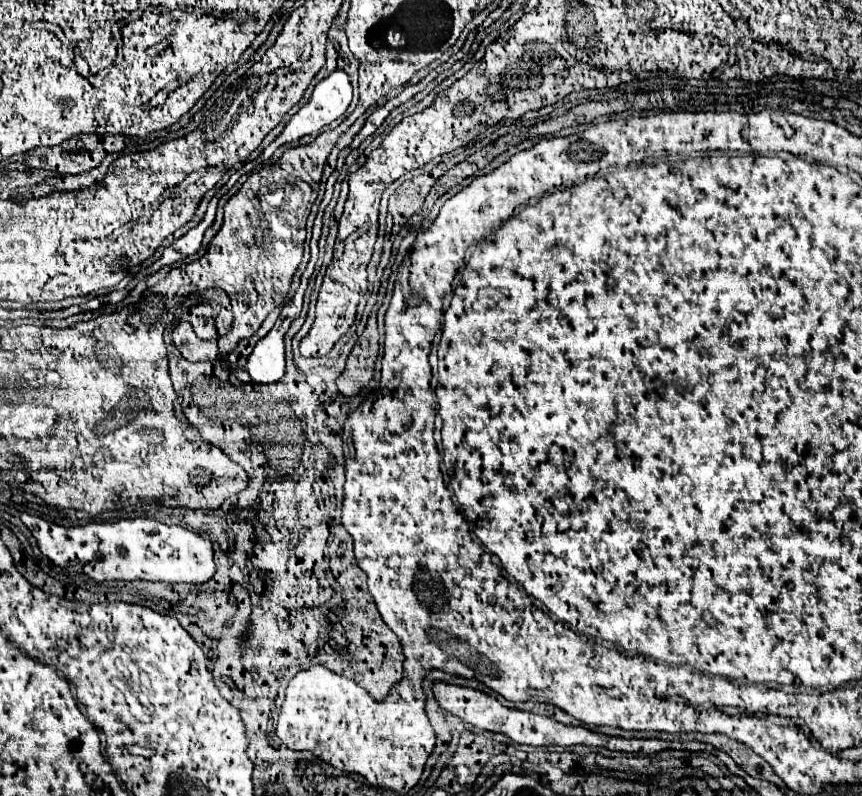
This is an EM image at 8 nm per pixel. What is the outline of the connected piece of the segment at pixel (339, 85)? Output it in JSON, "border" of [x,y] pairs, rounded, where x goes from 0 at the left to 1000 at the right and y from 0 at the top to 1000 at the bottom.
{"border":[[[389,89],[389,92],[384,92],[382,97],[377,97],[377,99],[375,99],[375,102],[372,102],[372,104],[365,109],[361,127],[358,127],[356,132],[352,132],[352,134],[349,134],[349,137],[347,137],[347,139],[345,139],[345,142],[338,147],[338,152],[331,157],[328,167],[326,167],[324,172],[321,172],[311,185],[306,187],[303,196],[295,202],[283,206],[278,214],[268,220],[263,232],[260,232],[248,247],[254,245],[255,250],[266,239],[266,236],[278,225],[282,217],[289,217],[304,205],[312,201],[318,193],[319,188],[327,182],[338,181],[345,177],[345,175],[354,172],[354,170],[368,167],[368,165],[372,165],[375,160],[379,160],[384,152],[389,152],[393,144],[398,144],[398,142],[403,139],[405,129],[407,129],[407,104],[405,104],[405,97],[403,97],[403,92],[398,92],[398,89]]]}

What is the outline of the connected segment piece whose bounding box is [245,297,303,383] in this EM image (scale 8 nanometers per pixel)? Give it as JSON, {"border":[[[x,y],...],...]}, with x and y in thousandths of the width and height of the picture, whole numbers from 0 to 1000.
{"border":[[[340,373],[326,388],[326,398],[321,401],[319,411],[298,428],[291,448],[287,451],[287,466],[296,481],[321,481],[331,471],[331,431],[328,423],[338,406],[349,393],[352,373]]]}

